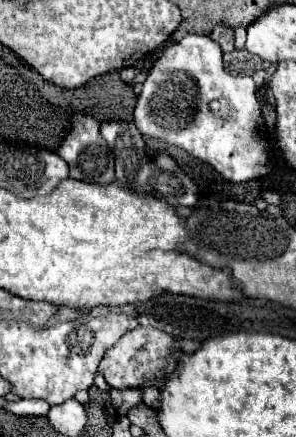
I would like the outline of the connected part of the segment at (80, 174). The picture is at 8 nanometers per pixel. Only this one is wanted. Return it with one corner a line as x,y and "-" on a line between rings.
79,114
73,118
73,128
67,134
67,138
63,140
63,144
59,148
59,156
69,164
69,176
75,180
97,182
97,184
111,184
115,180
111,150
109,150
107,142
103,140
103,136
99,134
99,122
95,122
89,116

